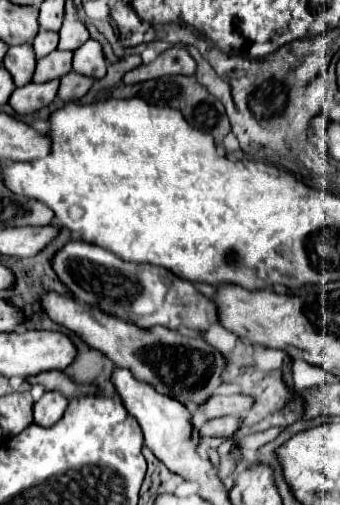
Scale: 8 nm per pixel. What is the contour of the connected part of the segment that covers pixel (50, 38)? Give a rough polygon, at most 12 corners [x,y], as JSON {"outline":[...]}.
{"outline":[[40,30],[32,40],[38,58],[54,52],[58,34]]}

